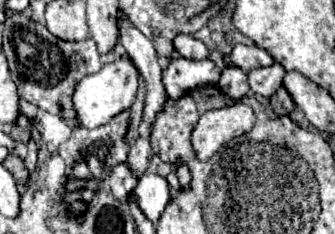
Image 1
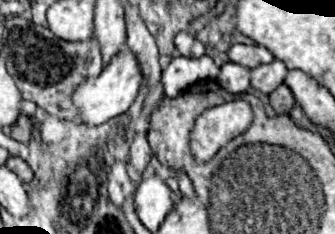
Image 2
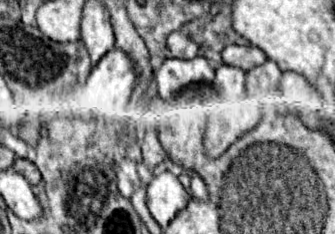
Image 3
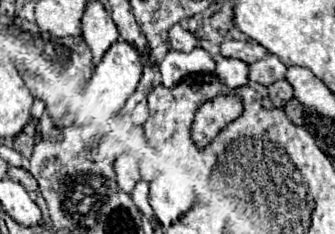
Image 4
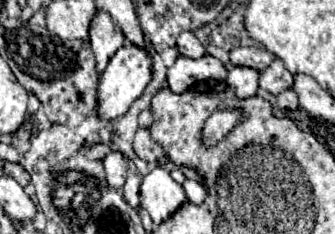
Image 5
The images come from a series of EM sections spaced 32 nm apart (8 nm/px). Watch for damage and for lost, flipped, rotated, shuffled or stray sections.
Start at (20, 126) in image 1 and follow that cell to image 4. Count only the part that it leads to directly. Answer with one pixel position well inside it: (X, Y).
(24, 143)

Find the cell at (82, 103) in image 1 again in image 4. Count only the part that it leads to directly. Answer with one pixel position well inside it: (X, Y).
(116, 79)

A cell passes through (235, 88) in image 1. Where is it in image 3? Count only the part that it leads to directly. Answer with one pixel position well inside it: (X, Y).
(229, 81)

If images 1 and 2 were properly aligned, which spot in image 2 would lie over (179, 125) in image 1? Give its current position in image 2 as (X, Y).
(175, 126)

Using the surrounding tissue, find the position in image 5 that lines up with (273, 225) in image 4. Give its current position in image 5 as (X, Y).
(278, 226)

